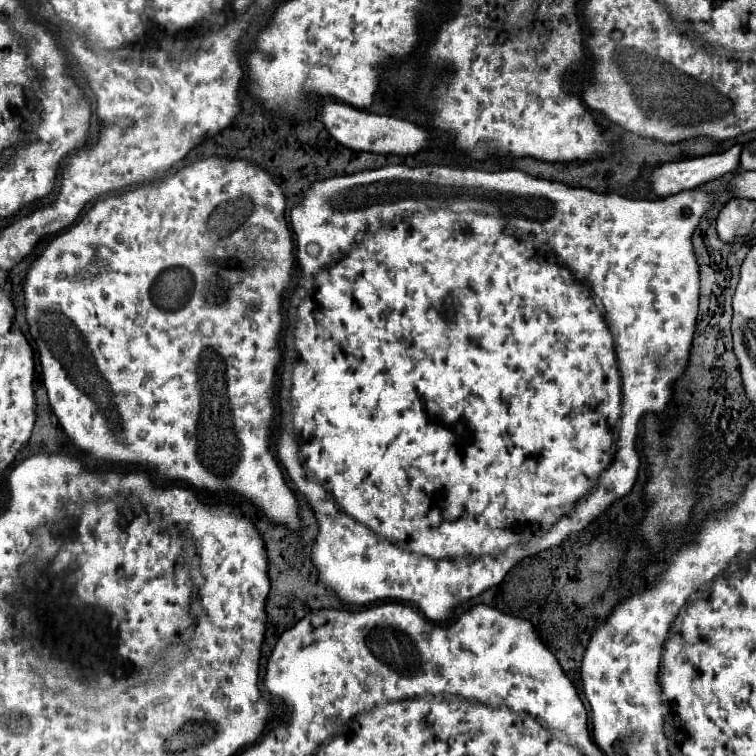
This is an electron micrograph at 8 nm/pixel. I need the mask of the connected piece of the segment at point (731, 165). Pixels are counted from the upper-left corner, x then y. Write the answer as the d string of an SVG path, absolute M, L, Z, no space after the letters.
M734 145L724 153L664 163L650 175L652 191L660 197L668 197L684 189L696 189L726 173L736 173L740 169L740 153L742 145Z

